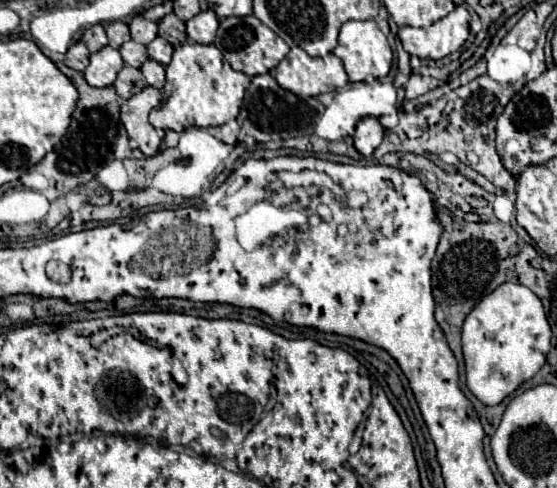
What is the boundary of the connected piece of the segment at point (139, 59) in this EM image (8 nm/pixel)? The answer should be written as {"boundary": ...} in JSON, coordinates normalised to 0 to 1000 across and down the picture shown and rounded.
{"boundary":[[[228,84],[217,92],[214,100],[221,125],[235,137],[253,137],[268,117],[264,117],[264,96],[253,92],[253,88],[242,88],[242,84]]]}

